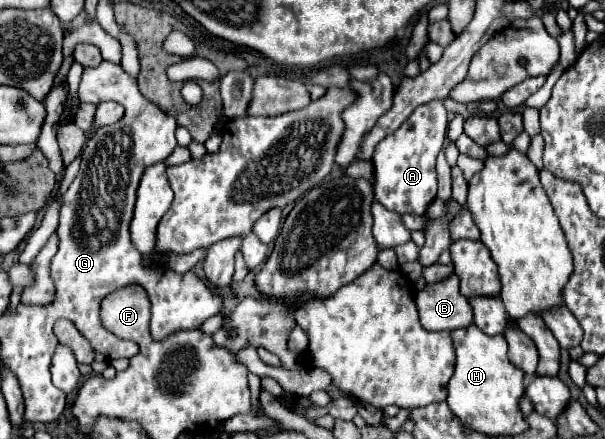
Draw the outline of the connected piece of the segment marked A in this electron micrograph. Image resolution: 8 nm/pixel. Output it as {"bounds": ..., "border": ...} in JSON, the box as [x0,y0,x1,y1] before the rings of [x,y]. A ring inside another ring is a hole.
{"bounds":[374,101,448,215],"border":[[[442,101],[420,105],[394,133],[384,137],[374,149],[374,197],[388,211],[424,215],[436,197],[436,157],[444,147],[448,113]]]}

